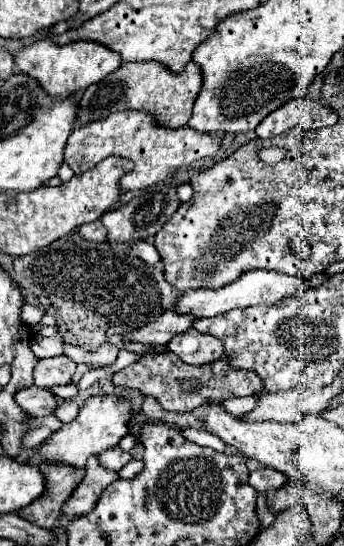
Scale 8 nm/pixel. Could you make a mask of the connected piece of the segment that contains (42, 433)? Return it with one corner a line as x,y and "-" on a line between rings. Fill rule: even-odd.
40,427
37,430
27,430
21,438
23,446
25,448
39,448
41,442
45,442
49,438
49,434
52,434
52,430
48,427

